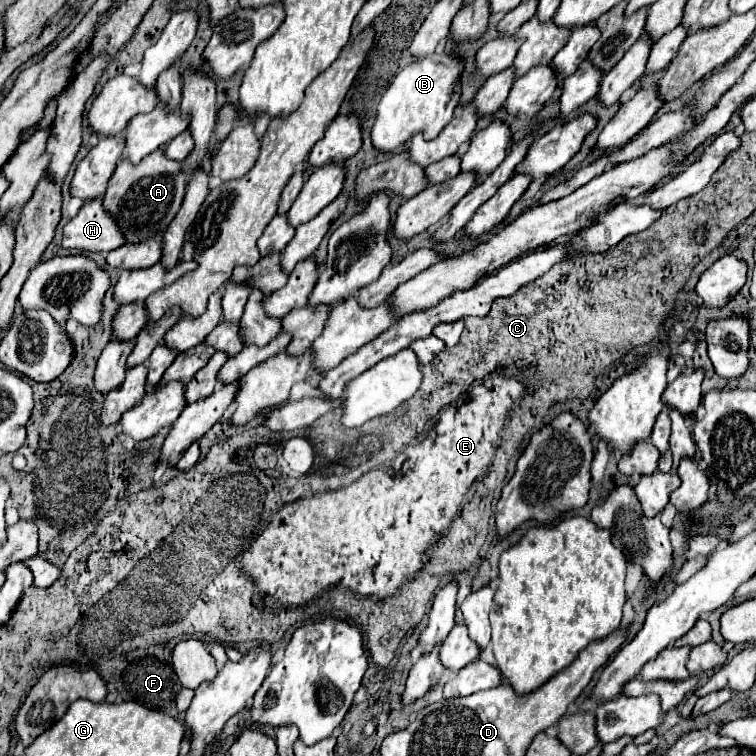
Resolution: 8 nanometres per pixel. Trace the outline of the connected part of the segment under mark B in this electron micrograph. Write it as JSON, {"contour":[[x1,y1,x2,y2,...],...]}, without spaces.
{"contour":[[432,54,424,58,412,58,412,62,392,80,382,102,378,104,376,122,372,128,372,142,378,150,390,152,404,146,414,134,424,132,424,138,432,140,452,120,460,100,458,80,464,72,462,58,452,54]]}

